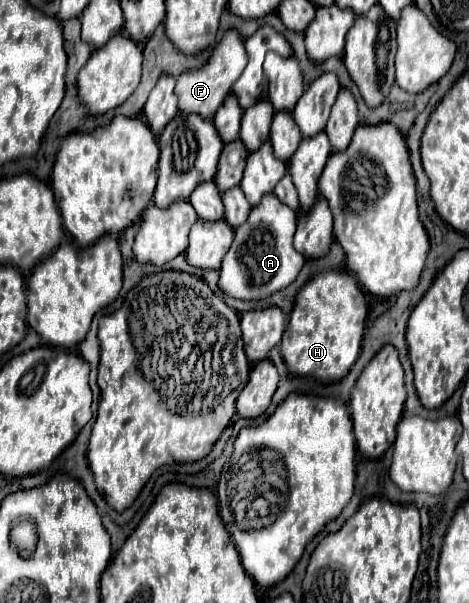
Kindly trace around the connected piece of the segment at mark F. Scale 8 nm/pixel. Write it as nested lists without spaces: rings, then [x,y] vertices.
[[[227,31],[221,43],[215,47],[211,61],[205,67],[197,71],[187,71],[177,79],[175,93],[179,97],[179,111],[185,115],[197,113],[201,117],[211,117],[217,111],[217,107],[223,103],[223,99],[231,93],[233,83],[243,73],[245,65],[247,65],[247,53],[243,47],[243,39],[237,35],[237,31]]]

